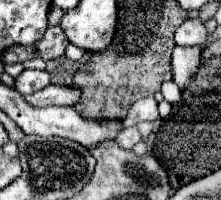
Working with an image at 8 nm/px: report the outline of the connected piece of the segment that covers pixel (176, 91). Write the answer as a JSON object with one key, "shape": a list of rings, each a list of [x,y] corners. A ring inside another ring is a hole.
{"shape":[[[165,81],[163,87],[161,87],[161,93],[169,103],[177,103],[177,99],[181,97],[181,89],[177,87],[175,81]]]}

